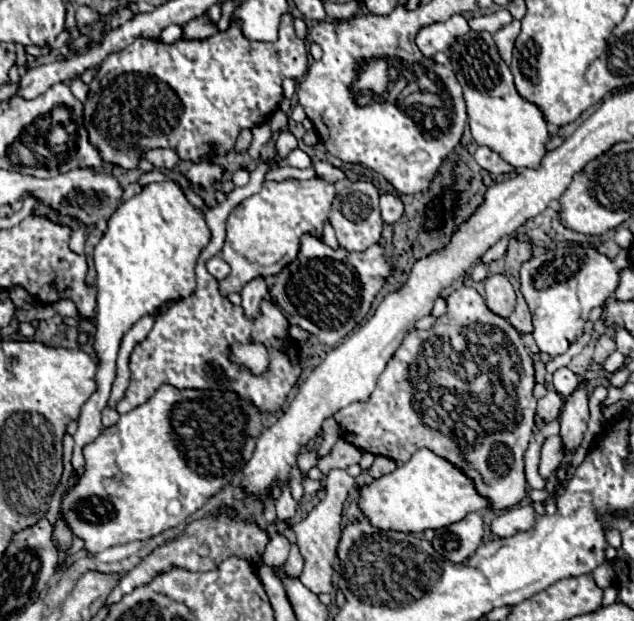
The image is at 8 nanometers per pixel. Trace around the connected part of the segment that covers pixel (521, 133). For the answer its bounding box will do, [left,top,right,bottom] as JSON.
[450,30,550,168]

